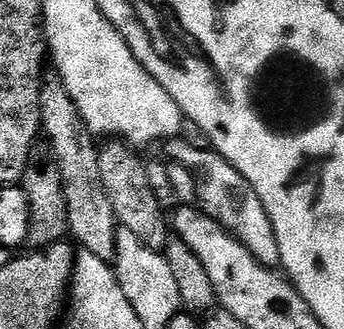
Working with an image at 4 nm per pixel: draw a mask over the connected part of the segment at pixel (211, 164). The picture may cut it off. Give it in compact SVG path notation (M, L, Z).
M182 136L169 139L165 146L165 157L176 164L184 164L196 180L199 210L237 239L259 263L270 269L279 267L282 258L271 218L255 190L240 176L239 170L220 157L217 151L210 148L200 150L192 143L185 142Z

